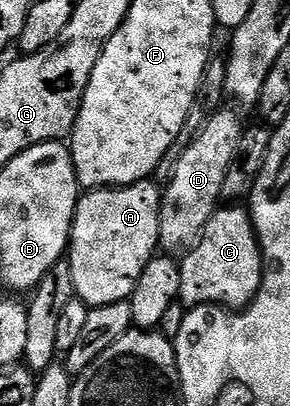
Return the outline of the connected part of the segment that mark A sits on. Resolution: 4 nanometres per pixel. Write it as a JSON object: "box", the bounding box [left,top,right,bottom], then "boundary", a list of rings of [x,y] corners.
{"box":[66,179,161,309],"boundary":[[[149,179],[133,185],[122,185],[118,189],[94,189],[85,192],[77,201],[66,260],[72,272],[75,296],[85,305],[97,309],[131,298],[136,280],[142,275],[146,263],[152,260],[160,244],[161,196],[161,186],[155,180]]]}

